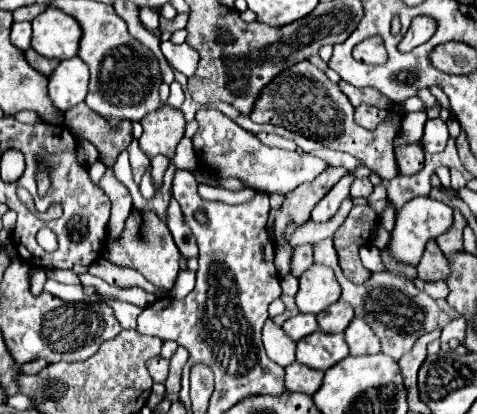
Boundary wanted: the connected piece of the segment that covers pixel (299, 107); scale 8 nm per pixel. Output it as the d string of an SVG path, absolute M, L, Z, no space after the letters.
M308 60L286 68L268 86L262 88L250 112L250 120L258 124L284 126L286 130L292 130L310 140L316 140L326 148L348 152L356 156L358 160L362 160L380 178L398 176L398 164L396 164L392 140L400 130L402 114L396 108L390 108L388 118L375 130L370 132L370 130L360 128L354 122L354 108L348 102L348 98L342 94L342 90L338 88L338 84L330 82L328 76L322 70L318 70L314 64L310 64Z

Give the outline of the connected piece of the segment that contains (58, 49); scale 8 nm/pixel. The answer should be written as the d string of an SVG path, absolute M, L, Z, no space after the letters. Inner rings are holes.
M48 6L38 18L32 20L32 28L32 48L38 54L58 60L66 60L78 54L82 28L60 8Z

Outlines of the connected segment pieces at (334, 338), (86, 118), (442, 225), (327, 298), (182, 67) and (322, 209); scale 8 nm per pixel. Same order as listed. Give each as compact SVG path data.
M314 332L298 342L296 360L314 370L328 370L348 356L348 344L344 334Z
M78 104L64 114L64 125L79 140L88 140L100 152L108 164L108 172L116 162L118 154L124 152L132 142L132 124L122 124L118 132L110 132L110 124L96 112L90 112L86 104Z
M412 198L410 202L406 202L398 212L396 212L396 224L394 230L390 232L390 242L388 242L388 252L394 260L402 262L402 264L410 264L410 266L418 266L422 254L424 254L424 246L428 240L438 238L440 234L444 234L446 230L450 230L452 226L452 208L440 200L432 200L432 198Z
M312 264L300 276L300 290L296 294L296 304L300 312L318 314L326 310L340 298L340 284L328 266Z
M162 42L162 54L166 56L166 60L176 68L180 70L182 74L186 76L192 76L196 66L198 66L198 52L188 46L188 44L172 44L172 42Z
M348 172L348 174L346 174L346 176L344 176L344 178L342 178L342 180L340 180L316 206L314 206L312 222L326 222L326 220L330 220L330 218L338 212L342 200L348 198L352 182L354 182L354 174Z

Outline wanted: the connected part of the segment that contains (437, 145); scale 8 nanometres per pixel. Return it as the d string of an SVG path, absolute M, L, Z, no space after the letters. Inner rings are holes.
M434 118L434 120L426 122L424 136L422 136L422 146L424 146L426 152L430 152L430 154L442 152L446 142L448 142L448 138L450 138L448 136L448 128L440 118Z

